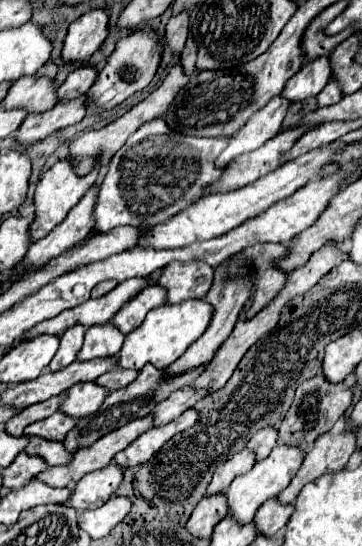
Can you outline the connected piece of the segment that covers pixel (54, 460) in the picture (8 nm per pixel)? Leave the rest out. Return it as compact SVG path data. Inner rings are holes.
M28 437L28 439L30 441L28 441L24 453L42 457L50 467L54 467L54 465L66 465L66 461L72 459L72 453L68 453L62 443L44 441L42 437Z

